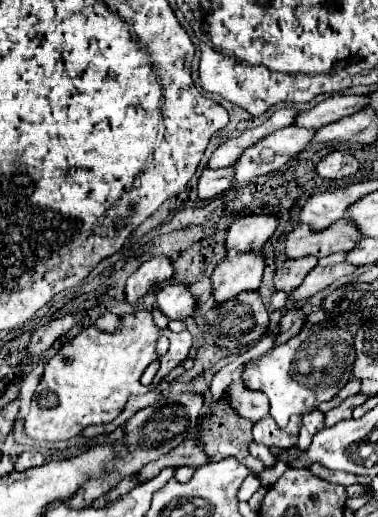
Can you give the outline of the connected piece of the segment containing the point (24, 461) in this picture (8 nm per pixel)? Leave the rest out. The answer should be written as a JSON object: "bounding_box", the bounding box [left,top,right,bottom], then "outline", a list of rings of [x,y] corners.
{"bounding_box":[16,450,46,472],"outline":[[[36,450],[36,456],[30,454],[30,452],[22,452],[18,458],[16,458],[16,470],[22,472],[22,470],[28,470],[28,468],[34,468],[34,466],[40,466],[46,462],[46,456],[42,452]]]}

